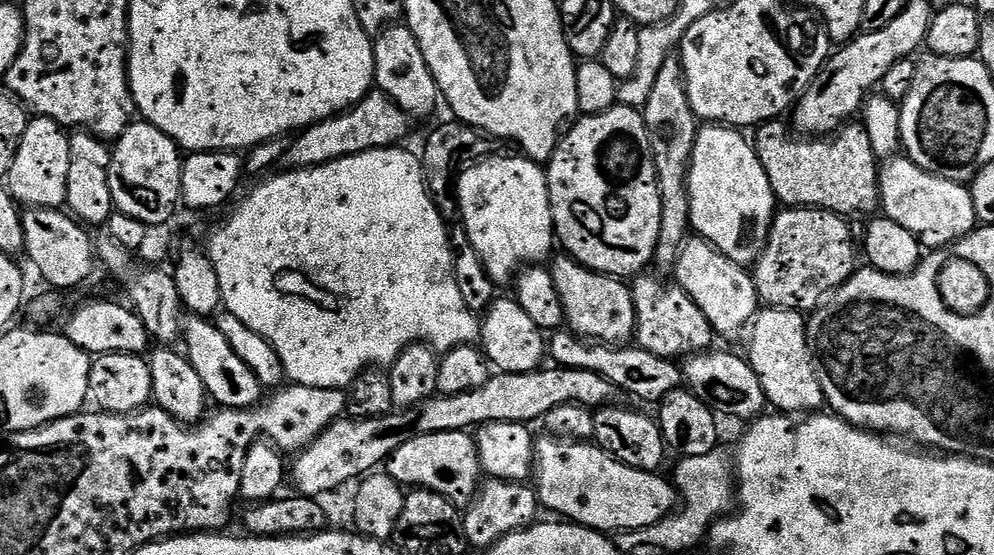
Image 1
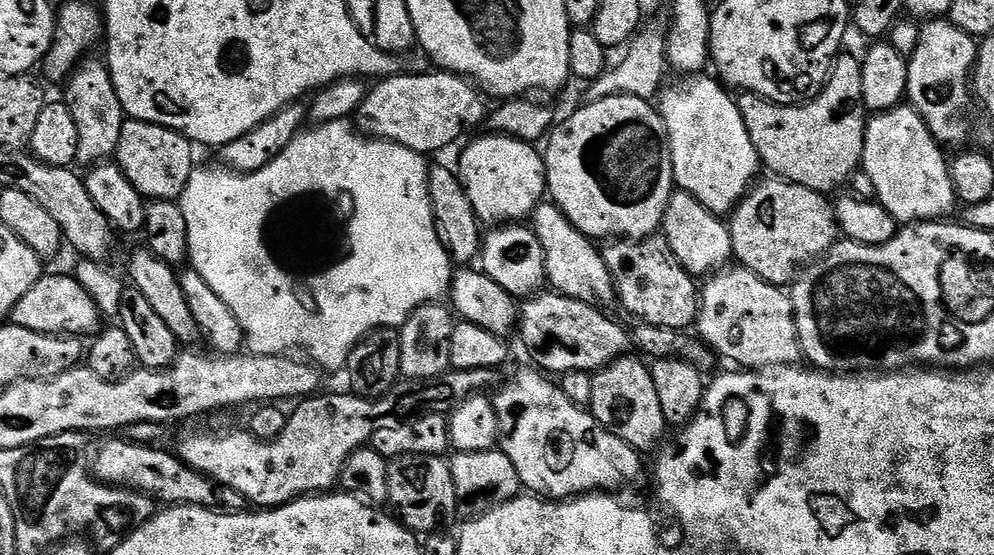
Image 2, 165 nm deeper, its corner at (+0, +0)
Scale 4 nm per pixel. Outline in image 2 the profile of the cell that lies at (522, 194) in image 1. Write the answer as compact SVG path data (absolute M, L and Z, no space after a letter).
M484 134L481 140L476 140L464 153L460 156L460 168L458 167L458 175L462 186L466 190L466 198L470 198L470 206L474 206L474 214L481 225L484 226L503 226L506 224L515 224L517 222L524 222L531 217L532 211L539 206L546 196L546 189L548 186L548 175L544 172L544 158L535 147L521 140L516 140L512 136L501 136L499 134Z

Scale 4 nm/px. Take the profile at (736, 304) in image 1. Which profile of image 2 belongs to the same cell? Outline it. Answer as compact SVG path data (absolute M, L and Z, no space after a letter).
M673 191L668 199L662 235L666 242L670 242L670 250L674 250L678 262L682 262L684 269L694 278L707 277L723 269L733 259L731 227L721 217L706 210L706 206L688 192Z

